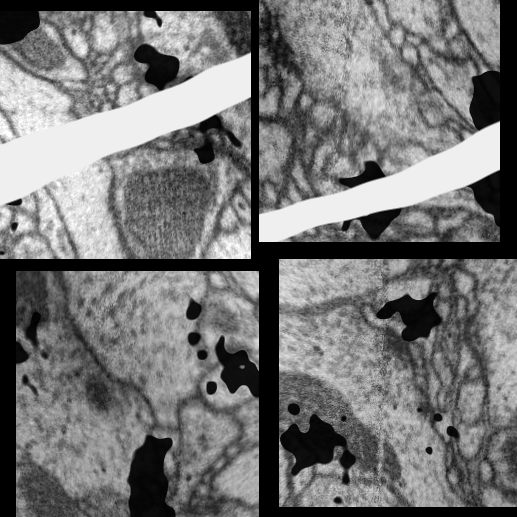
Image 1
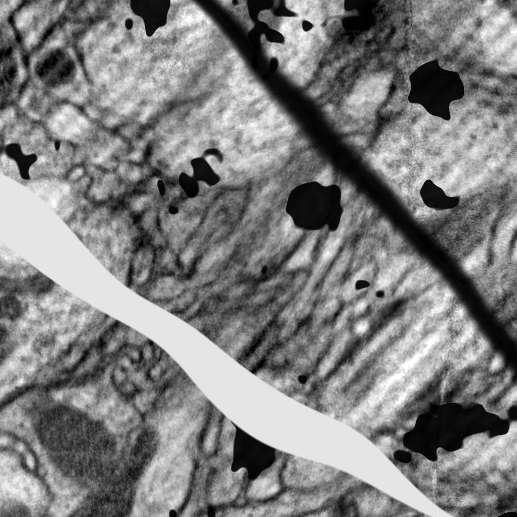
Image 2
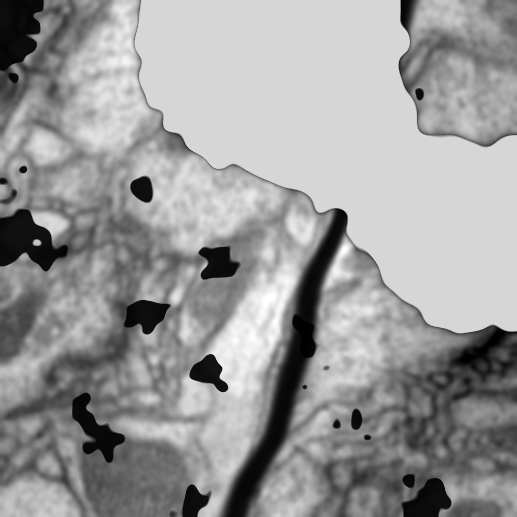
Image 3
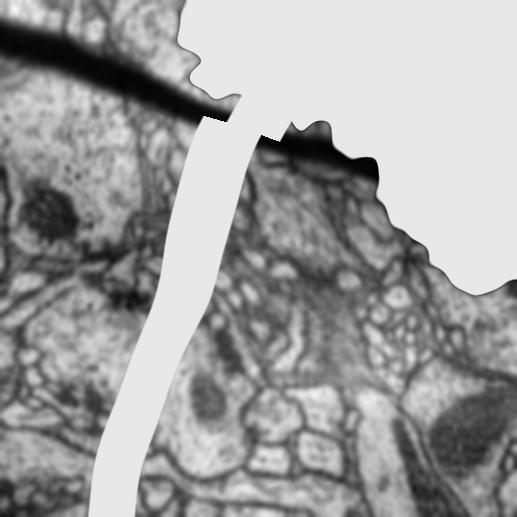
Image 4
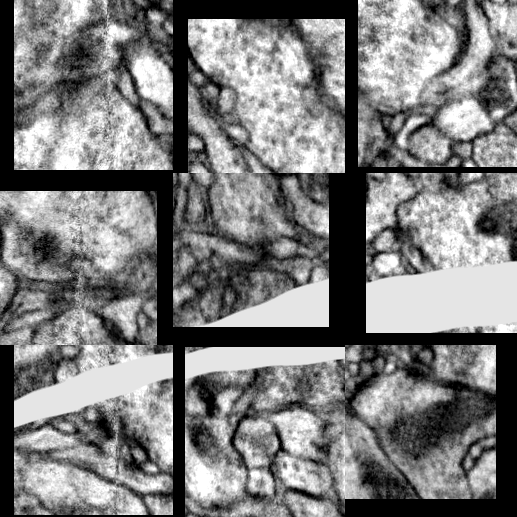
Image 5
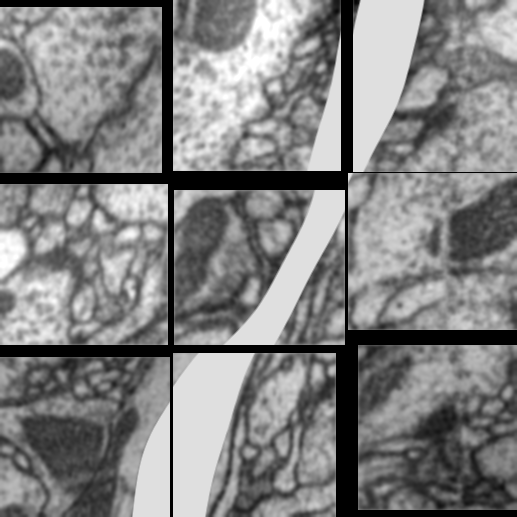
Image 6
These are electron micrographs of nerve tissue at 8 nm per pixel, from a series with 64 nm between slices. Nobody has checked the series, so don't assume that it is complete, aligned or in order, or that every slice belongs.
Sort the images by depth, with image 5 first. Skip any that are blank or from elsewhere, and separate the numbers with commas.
5, 4, 2, 6, 1, 3

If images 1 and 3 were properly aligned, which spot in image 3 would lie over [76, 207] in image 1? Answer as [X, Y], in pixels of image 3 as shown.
[233, 457]

